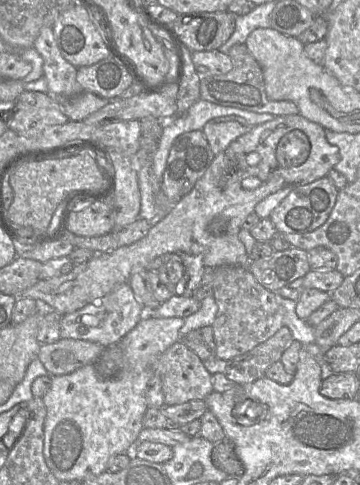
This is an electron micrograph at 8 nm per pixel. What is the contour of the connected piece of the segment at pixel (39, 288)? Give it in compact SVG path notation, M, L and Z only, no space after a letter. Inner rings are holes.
M293 114L293 115L286 115L286 116L276 116L273 120L265 122L263 124L253 126L253 128L243 134L242 136L238 137L234 140L224 151L220 152L219 154L215 155L214 159L212 160L209 167L206 169L205 173L201 178L197 180L192 190L183 196L177 203L175 203L163 216L162 218L152 225L148 231L148 233L140 240L136 241L135 243L123 246L118 249L115 249L110 252L106 253L99 253L95 254L90 260L75 265L72 270L62 276L53 277L49 279L40 279L38 280L33 286L24 290L19 297L28 297L36 300L39 305L44 308L44 310L54 310L61 315L65 315L68 313L72 313L80 308L84 307L85 305L92 303L95 299L99 299L109 292L111 292L116 286L119 286L123 283L128 283L130 276L141 269L146 269L146 266L156 257L163 256L169 253L188 253L193 255L198 255L202 258L203 264L206 268L216 269L220 266L230 265L230 266L244 266L247 267L249 263L249 256L245 250L243 243L238 238L238 233L242 229L242 223L247 218L248 215L254 212L255 206L265 199L267 196L285 188L285 187L294 187L297 185L305 185L312 183L322 177L328 176L330 170L334 169L335 165L340 160L340 152L337 146L331 145L325 136L325 129L306 118L302 115Z

